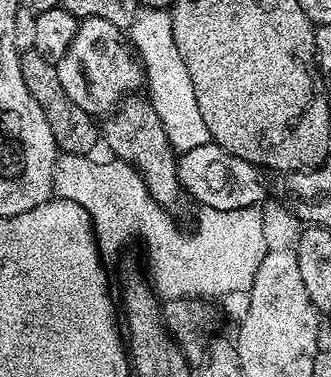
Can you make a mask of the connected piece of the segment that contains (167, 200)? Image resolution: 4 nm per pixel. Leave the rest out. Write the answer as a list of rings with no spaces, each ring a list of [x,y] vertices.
[[[133,93],[121,100],[116,111],[103,123],[103,143],[113,150],[112,154],[125,163],[130,163],[143,177],[150,195],[162,207],[172,208],[172,203],[183,195],[177,176],[175,148],[169,143],[167,133],[160,123],[159,115],[148,98]]]

